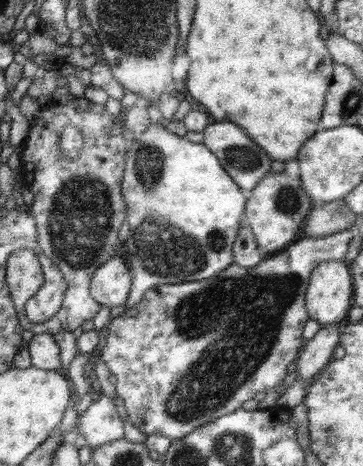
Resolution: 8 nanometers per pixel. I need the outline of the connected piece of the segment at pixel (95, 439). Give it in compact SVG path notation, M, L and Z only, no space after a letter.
M101 394L83 413L79 432L86 437L91 450L124 437L123 421L113 398Z

